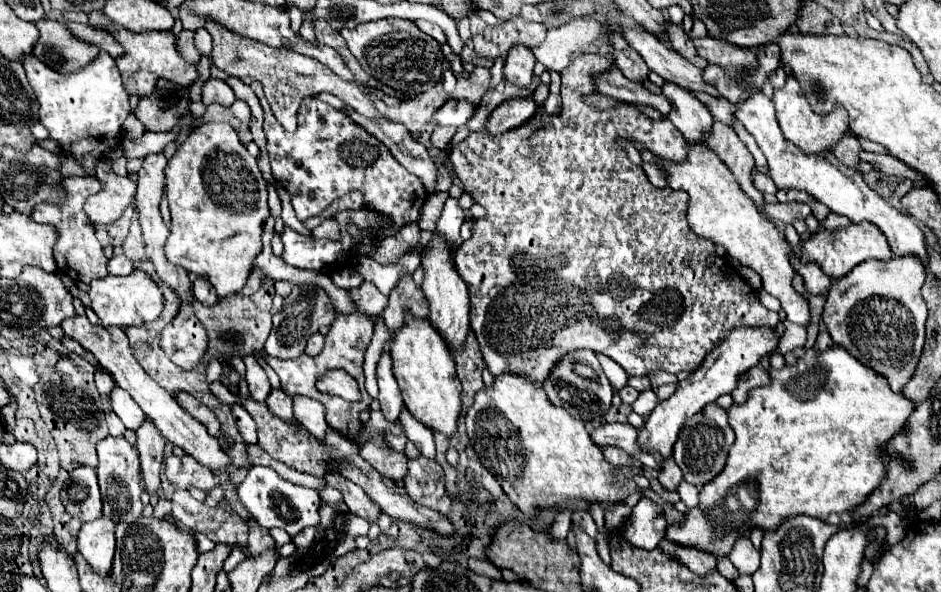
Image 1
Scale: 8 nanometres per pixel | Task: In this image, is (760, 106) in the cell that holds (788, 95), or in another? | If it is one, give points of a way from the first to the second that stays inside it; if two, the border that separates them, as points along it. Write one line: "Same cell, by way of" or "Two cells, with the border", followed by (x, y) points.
Two cells, with the border (772, 99), (782, 137), (785, 137), (785, 140), (790, 142), (790, 145), (795, 145), (798, 149), (801, 149)

